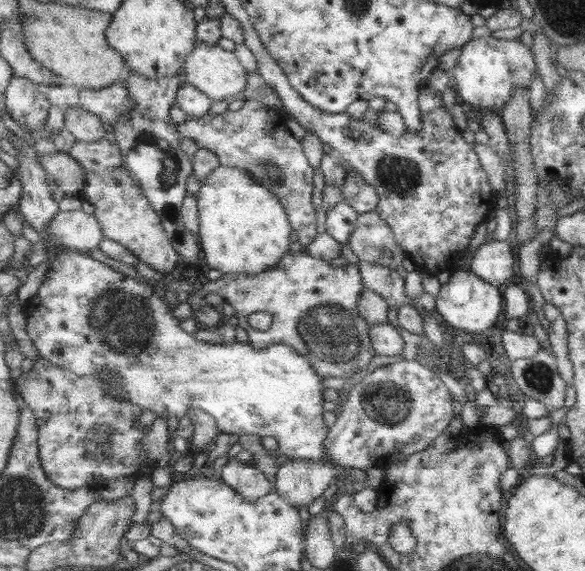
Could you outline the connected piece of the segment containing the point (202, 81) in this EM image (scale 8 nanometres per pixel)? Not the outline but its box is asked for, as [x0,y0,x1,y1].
[184,42,250,102]

